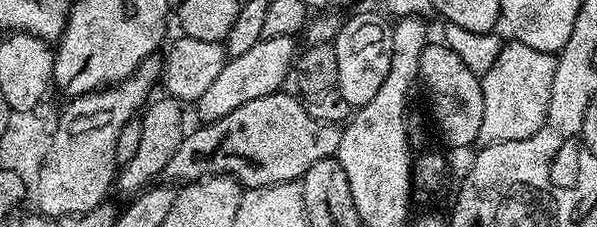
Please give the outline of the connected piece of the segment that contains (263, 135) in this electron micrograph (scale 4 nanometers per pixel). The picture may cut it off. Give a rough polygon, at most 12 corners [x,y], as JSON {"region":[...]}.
{"region":[[279,90],[189,130],[163,178],[303,179],[341,128]]}

